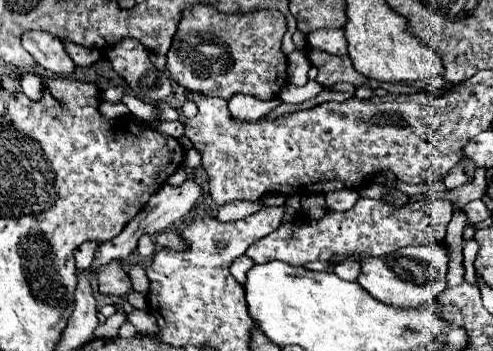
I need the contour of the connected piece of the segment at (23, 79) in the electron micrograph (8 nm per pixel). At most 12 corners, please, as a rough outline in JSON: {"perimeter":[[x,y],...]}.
{"perimeter":[[29,71],[19,73],[19,83],[29,99],[41,97],[41,79]]}

